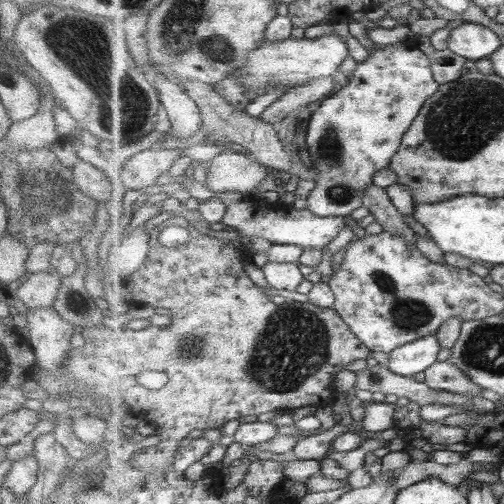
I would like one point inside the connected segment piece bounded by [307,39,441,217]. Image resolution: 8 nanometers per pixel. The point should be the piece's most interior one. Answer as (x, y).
(353, 135)

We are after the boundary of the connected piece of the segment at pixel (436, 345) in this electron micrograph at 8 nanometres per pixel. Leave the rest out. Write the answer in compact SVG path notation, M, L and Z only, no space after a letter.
M437 334L422 337L391 352L388 367L402 376L414 377L420 372L428 371L438 362L442 348Z

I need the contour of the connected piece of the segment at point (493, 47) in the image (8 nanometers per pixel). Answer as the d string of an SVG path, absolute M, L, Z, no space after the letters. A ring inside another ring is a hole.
M464 23L452 30L450 50L470 60L491 58L502 47L502 38L482 24Z

